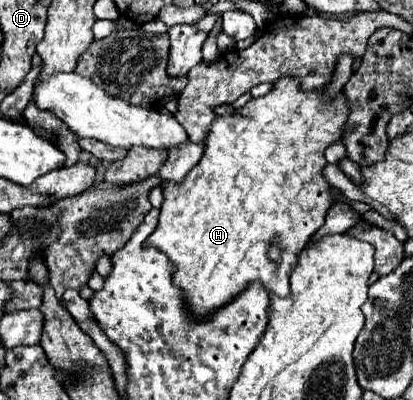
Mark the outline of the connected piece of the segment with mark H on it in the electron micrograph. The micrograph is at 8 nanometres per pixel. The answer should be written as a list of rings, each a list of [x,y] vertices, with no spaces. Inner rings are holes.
[[[283,78],[279,82],[275,82],[273,90],[261,98],[255,98],[253,102],[249,102],[245,108],[237,110],[235,116],[217,116],[215,122],[211,124],[211,130],[207,134],[207,142],[205,142],[205,154],[203,158],[199,160],[199,164],[187,172],[187,176],[183,178],[183,182],[179,184],[163,184],[163,204],[161,204],[161,216],[159,216],[159,224],[155,228],[155,232],[145,240],[145,246],[147,248],[159,248],[169,260],[171,264],[175,266],[175,272],[173,272],[173,282],[177,284],[177,288],[181,288],[183,292],[183,300],[185,300],[185,310],[189,314],[189,318],[193,318],[195,322],[201,322],[201,320],[209,320],[217,310],[221,310],[223,306],[227,306],[229,302],[233,302],[251,282],[261,282],[263,288],[275,296],[289,296],[291,294],[291,286],[289,286],[289,276],[291,276],[291,270],[297,262],[297,256],[299,252],[307,246],[309,238],[323,226],[325,222],[325,216],[327,216],[327,210],[333,206],[333,198],[329,194],[329,184],[327,180],[323,178],[323,168],[327,164],[323,152],[329,144],[341,140],[343,136],[343,130],[345,130],[345,122],[347,122],[347,100],[343,94],[339,94],[333,102],[325,102],[323,96],[321,96],[321,90],[313,90],[313,92],[301,92],[299,90],[299,80],[295,78]],[[271,246],[277,246],[281,248],[281,262],[273,262],[269,258],[269,248]]]

